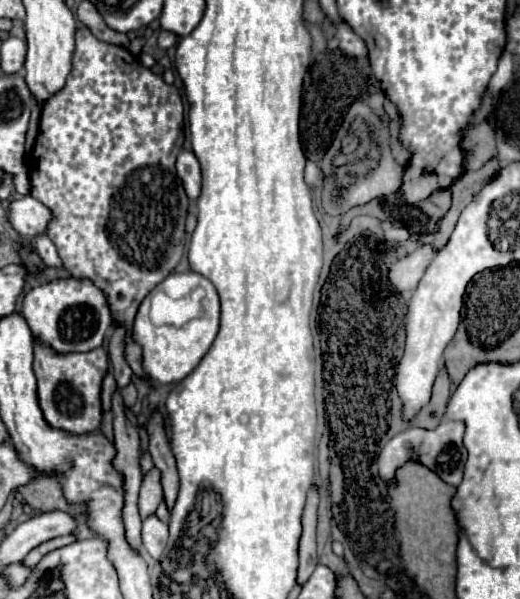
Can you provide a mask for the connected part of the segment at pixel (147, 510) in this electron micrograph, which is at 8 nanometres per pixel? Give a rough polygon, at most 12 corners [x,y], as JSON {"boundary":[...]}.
{"boundary":[[151,468],[139,492],[141,518],[155,514],[163,500],[161,472]]}

